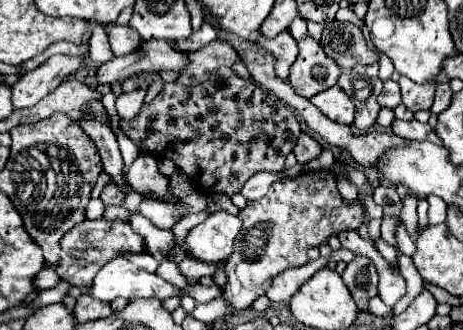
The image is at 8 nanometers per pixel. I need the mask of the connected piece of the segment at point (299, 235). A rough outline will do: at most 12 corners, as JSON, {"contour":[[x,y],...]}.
{"contour":[[333,171],[273,183],[239,211],[223,267],[237,311],[311,247],[357,231]]}

